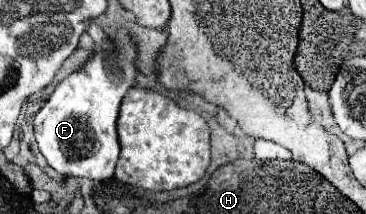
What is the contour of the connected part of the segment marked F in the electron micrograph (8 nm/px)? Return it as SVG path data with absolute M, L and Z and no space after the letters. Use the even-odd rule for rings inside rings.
M123 26L111 42L111 48L95 52L79 70L59 82L35 116L39 150L47 162L61 166L63 176L83 176L97 182L113 178L121 150L117 140L117 118L121 100L125 98L125 94L121 94L121 86L125 86L125 50L117 50L117 44L125 46L125 42L133 42L133 36Z

